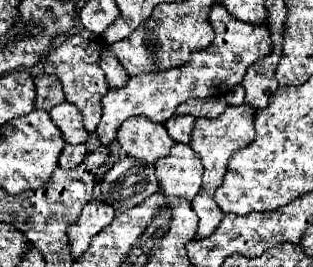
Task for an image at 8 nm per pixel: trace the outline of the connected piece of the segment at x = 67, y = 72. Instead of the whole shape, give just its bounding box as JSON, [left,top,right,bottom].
[45,30,109,132]

